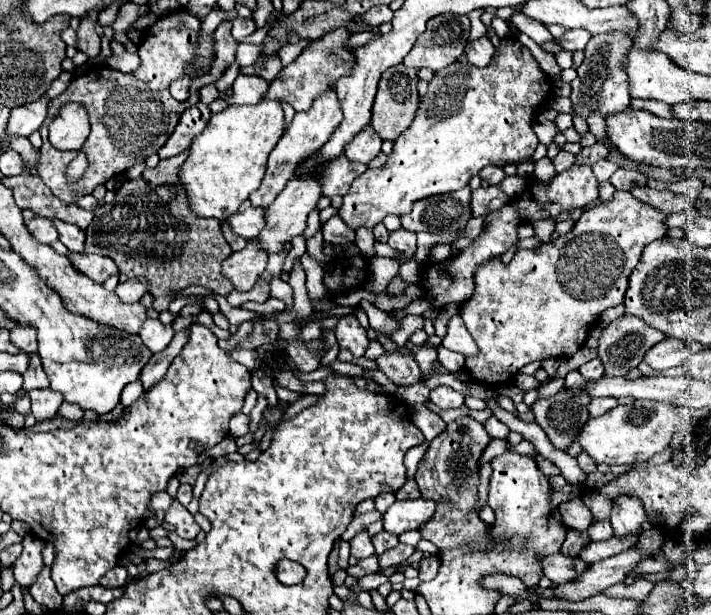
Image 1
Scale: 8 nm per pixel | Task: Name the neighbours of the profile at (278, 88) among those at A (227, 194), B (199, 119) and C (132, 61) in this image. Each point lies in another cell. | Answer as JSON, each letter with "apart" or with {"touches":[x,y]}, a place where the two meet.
{"A":{"touches":[272,99]},"B":"apart","C":"apart"}

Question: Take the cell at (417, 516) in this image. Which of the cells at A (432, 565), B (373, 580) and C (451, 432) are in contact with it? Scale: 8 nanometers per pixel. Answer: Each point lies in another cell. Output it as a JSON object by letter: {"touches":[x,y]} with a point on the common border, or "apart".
{"A":"apart","B":"apart","C":{"touches":[434,511]}}

